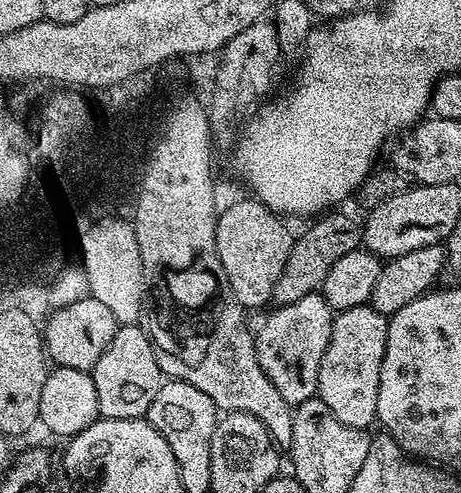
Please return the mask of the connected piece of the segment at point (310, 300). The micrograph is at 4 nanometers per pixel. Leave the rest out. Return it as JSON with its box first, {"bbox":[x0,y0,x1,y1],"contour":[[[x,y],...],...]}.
{"bbox":[255,292,334,408],"contour":[[[317,292],[294,300],[294,304],[276,306],[273,314],[255,331],[256,355],[262,372],[278,388],[282,400],[295,408],[306,400],[317,397],[318,368],[322,368],[322,356],[326,356],[326,344],[330,344],[334,311],[323,293]]]}

